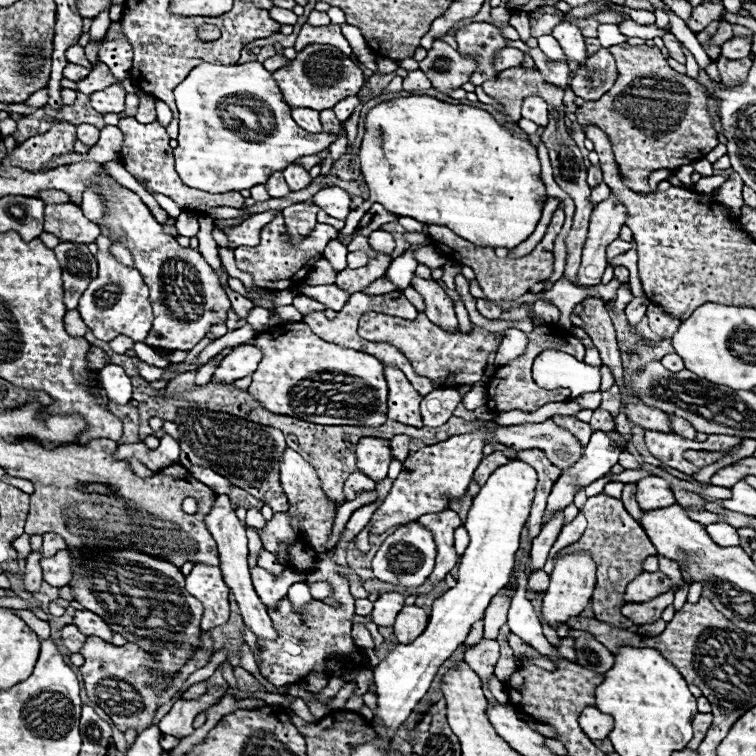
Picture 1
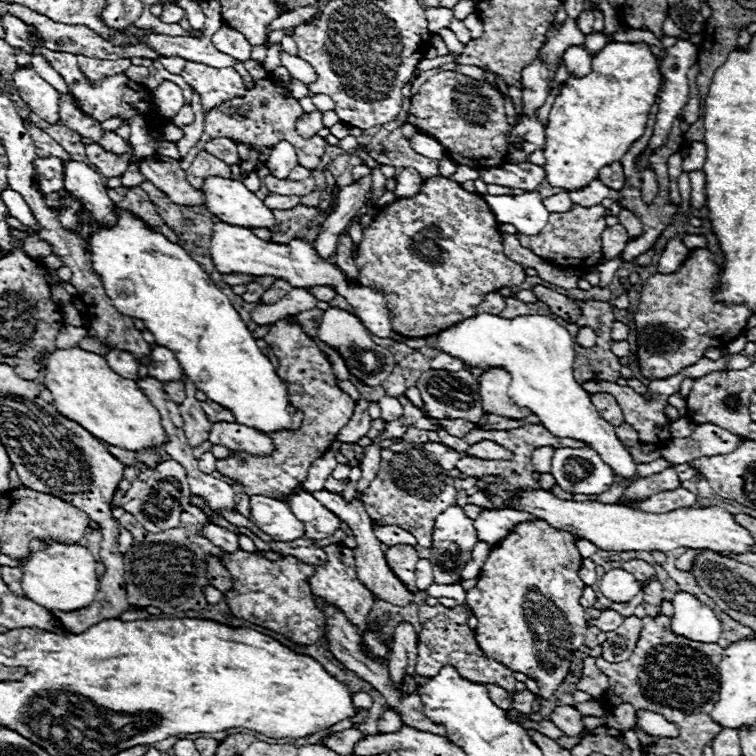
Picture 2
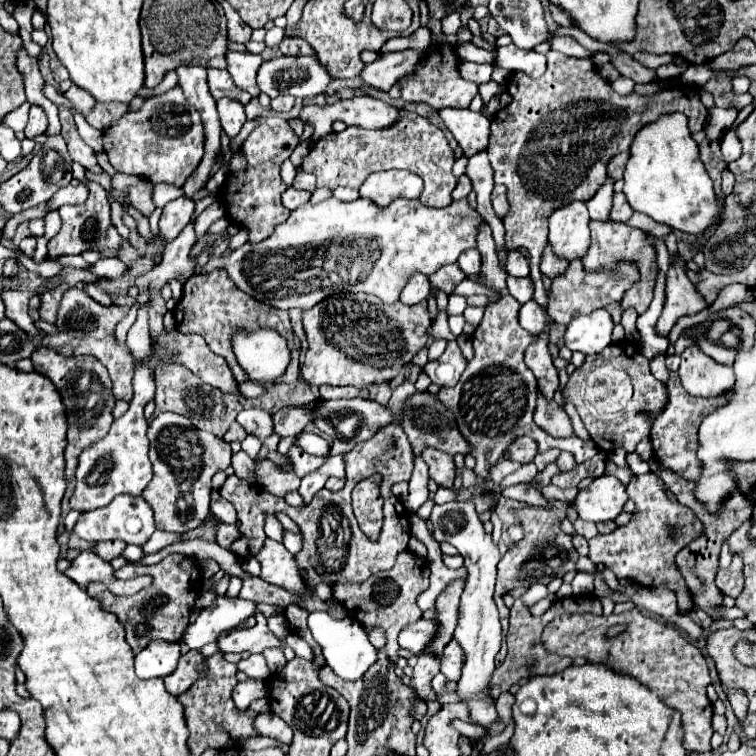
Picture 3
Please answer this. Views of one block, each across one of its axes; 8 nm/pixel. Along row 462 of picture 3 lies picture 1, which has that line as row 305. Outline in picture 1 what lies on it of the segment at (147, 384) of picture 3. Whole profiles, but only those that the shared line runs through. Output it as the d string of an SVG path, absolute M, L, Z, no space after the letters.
M98 236L96 244L98 244L98 254L96 254L98 276L90 282L90 286L82 294L78 312L98 340L110 342L116 336L124 334L124 336L130 336L134 342L142 342L148 336L152 328L152 318L154 318L154 314L150 312L148 286L144 284L136 268L126 268L110 256L108 248L112 242L106 236Z

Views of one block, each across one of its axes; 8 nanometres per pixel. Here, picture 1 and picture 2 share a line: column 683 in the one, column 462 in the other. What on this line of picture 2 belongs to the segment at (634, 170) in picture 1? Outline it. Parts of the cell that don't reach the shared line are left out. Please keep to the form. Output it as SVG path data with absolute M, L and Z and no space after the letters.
M442 70L410 98L408 112L416 116L416 128L432 134L454 164L488 168L504 162L508 146L506 132L510 124L504 112L502 94L488 80L474 80L458 72Z

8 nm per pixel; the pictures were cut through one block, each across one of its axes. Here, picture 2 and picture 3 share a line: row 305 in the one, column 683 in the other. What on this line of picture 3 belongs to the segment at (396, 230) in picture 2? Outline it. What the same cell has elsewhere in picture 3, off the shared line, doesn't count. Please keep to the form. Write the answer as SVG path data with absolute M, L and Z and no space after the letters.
M670 372L670 378L666 382L668 388L668 402L660 412L644 412L644 416L650 420L652 428L650 428L650 442L654 448L654 458L668 470L672 470L674 474L678 474L684 480L698 480L698 476L702 476L702 464L698 464L698 428L702 424L702 420L714 412L716 408L720 408L722 404L726 404L726 400L734 394L732 390L724 392L722 396L714 396L714 398L694 398L690 396L680 380L676 372Z

